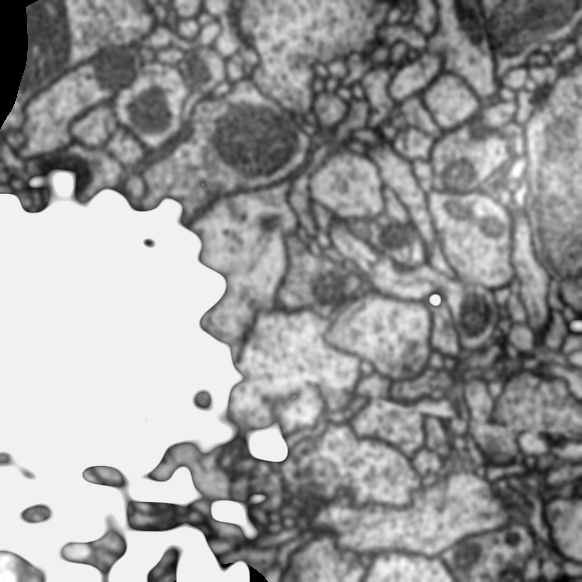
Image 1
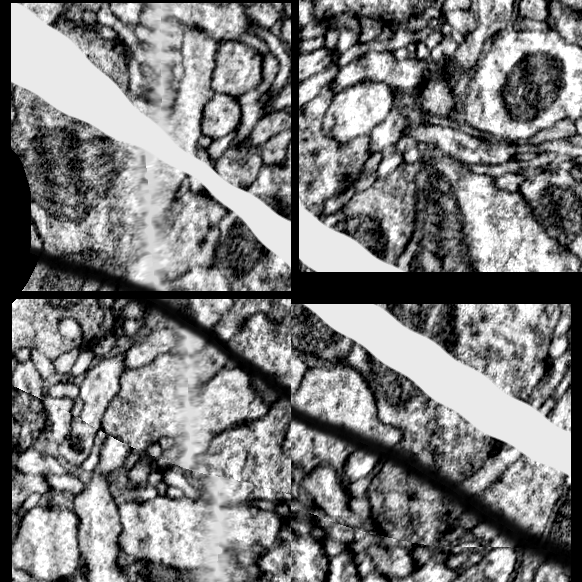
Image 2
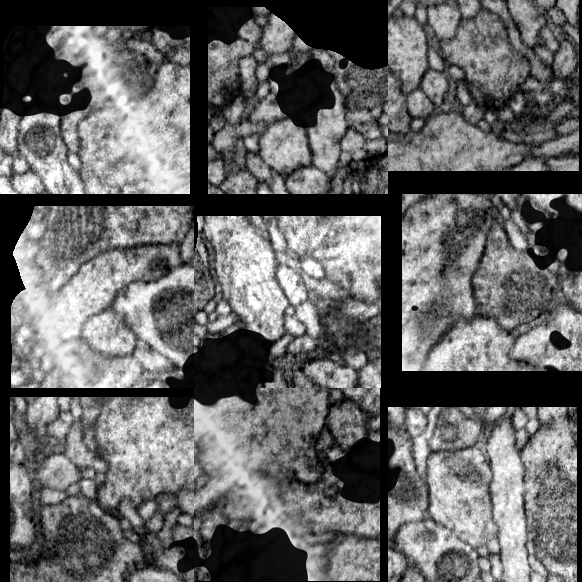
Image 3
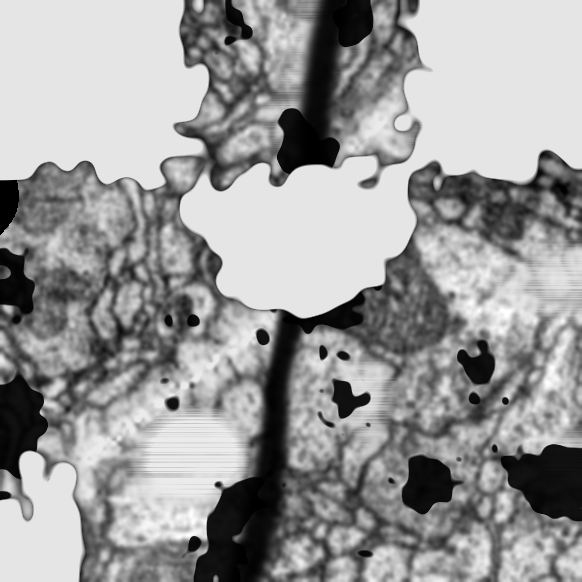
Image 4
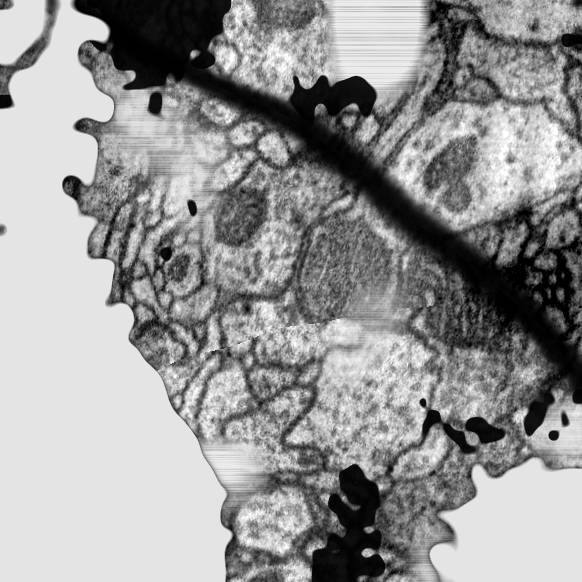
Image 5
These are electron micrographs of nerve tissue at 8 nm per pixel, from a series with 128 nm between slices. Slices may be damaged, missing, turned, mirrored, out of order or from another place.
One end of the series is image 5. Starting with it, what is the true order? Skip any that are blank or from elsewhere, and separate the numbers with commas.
5, 4, 2, 3, 1

